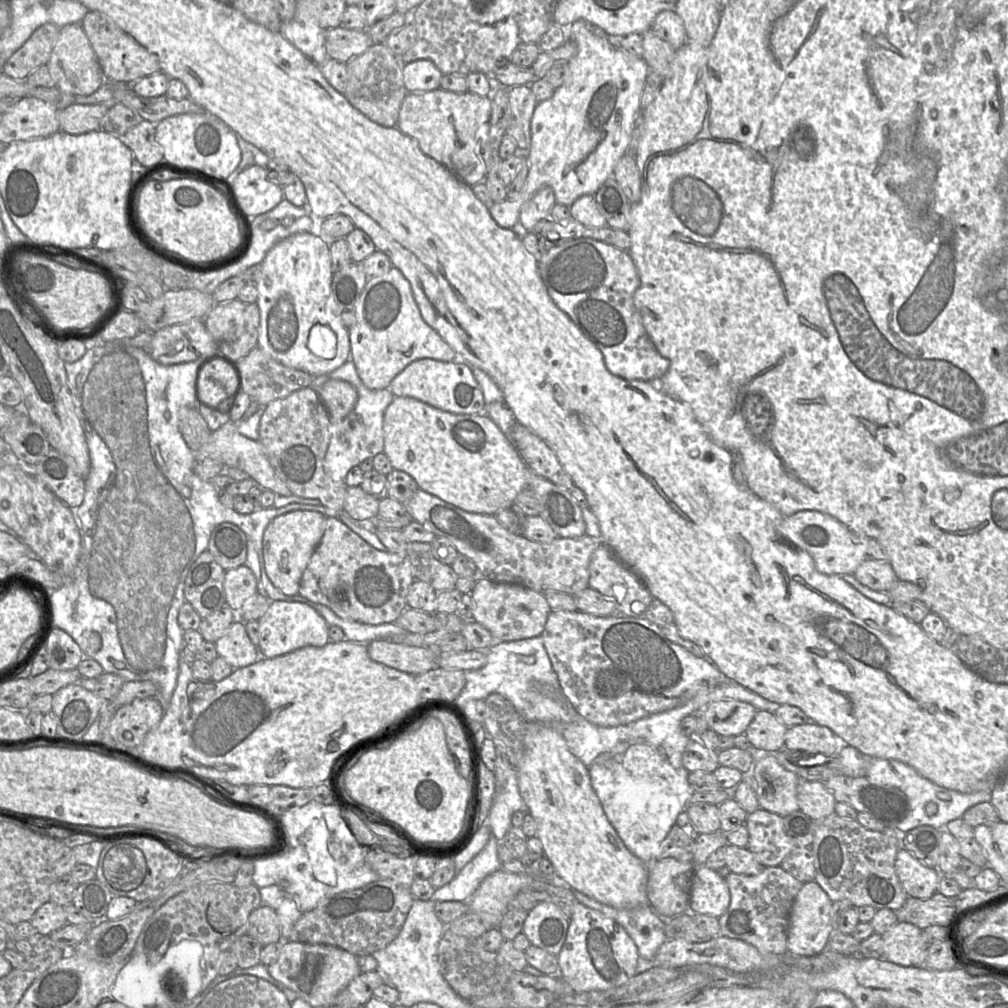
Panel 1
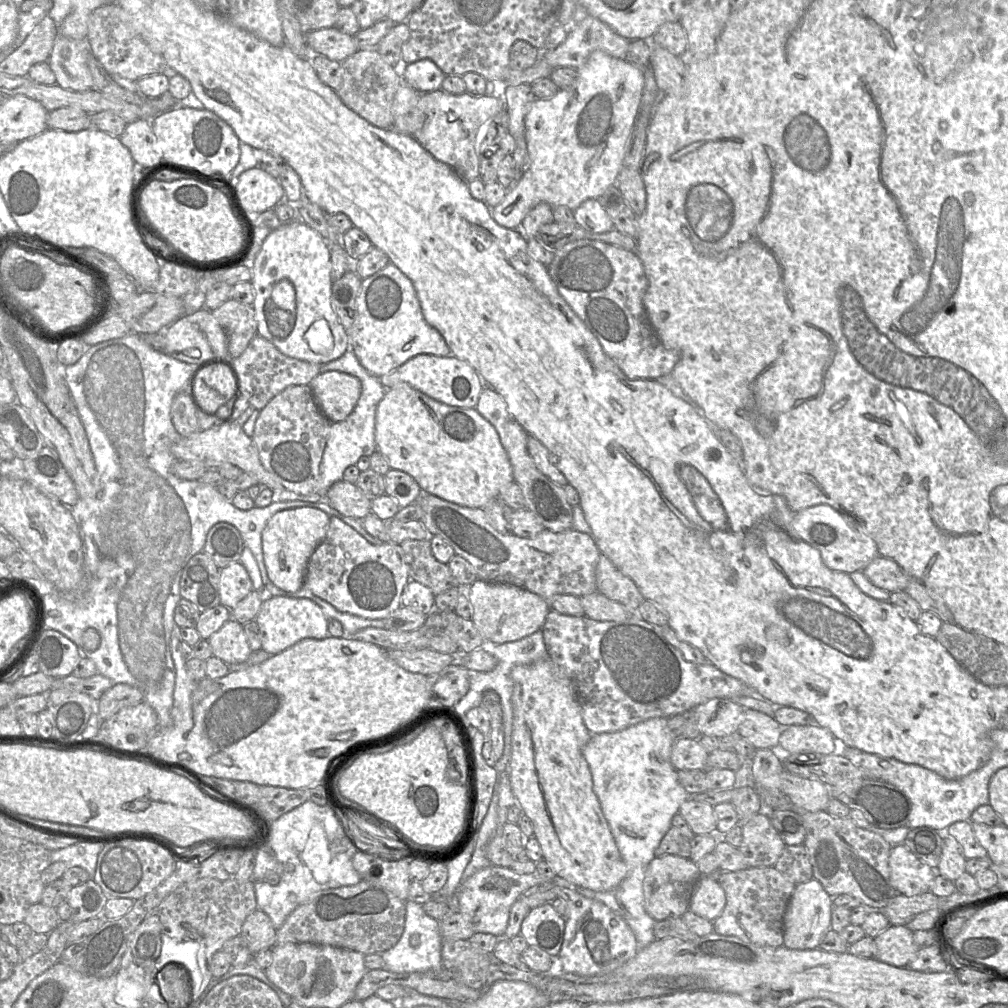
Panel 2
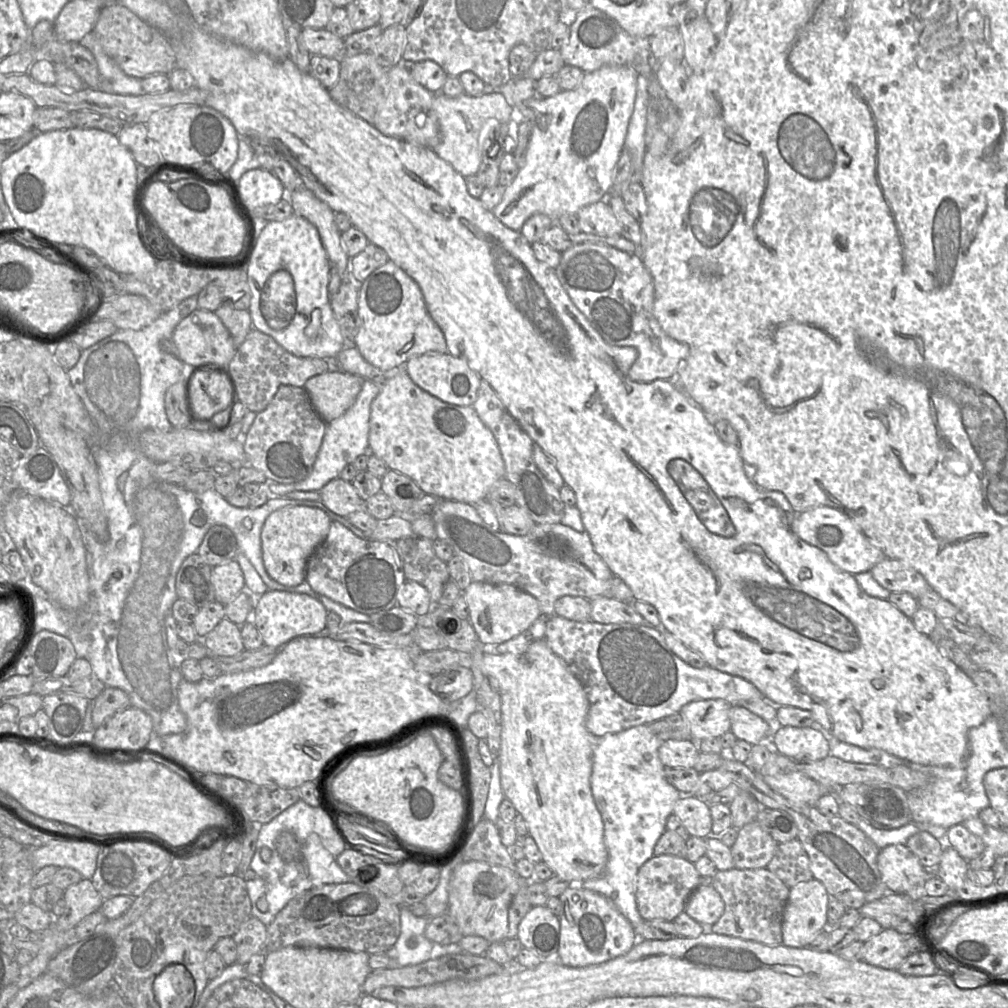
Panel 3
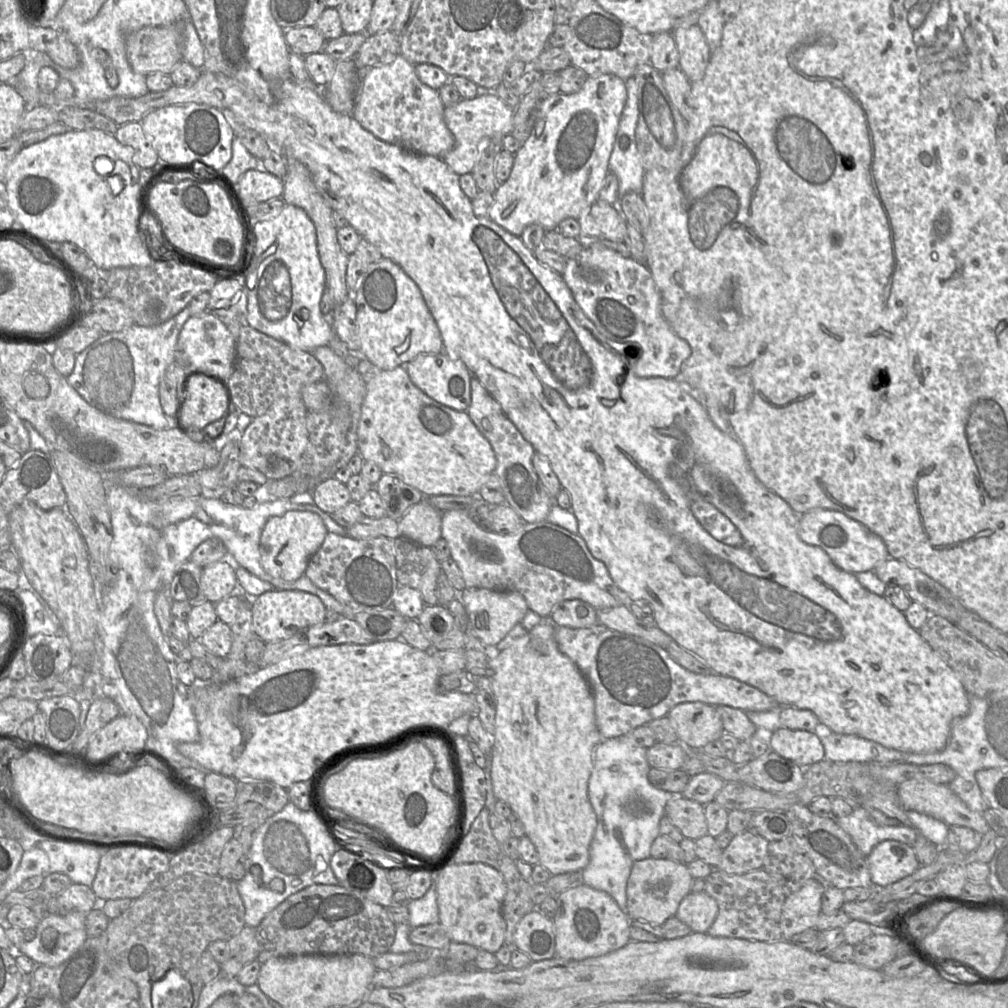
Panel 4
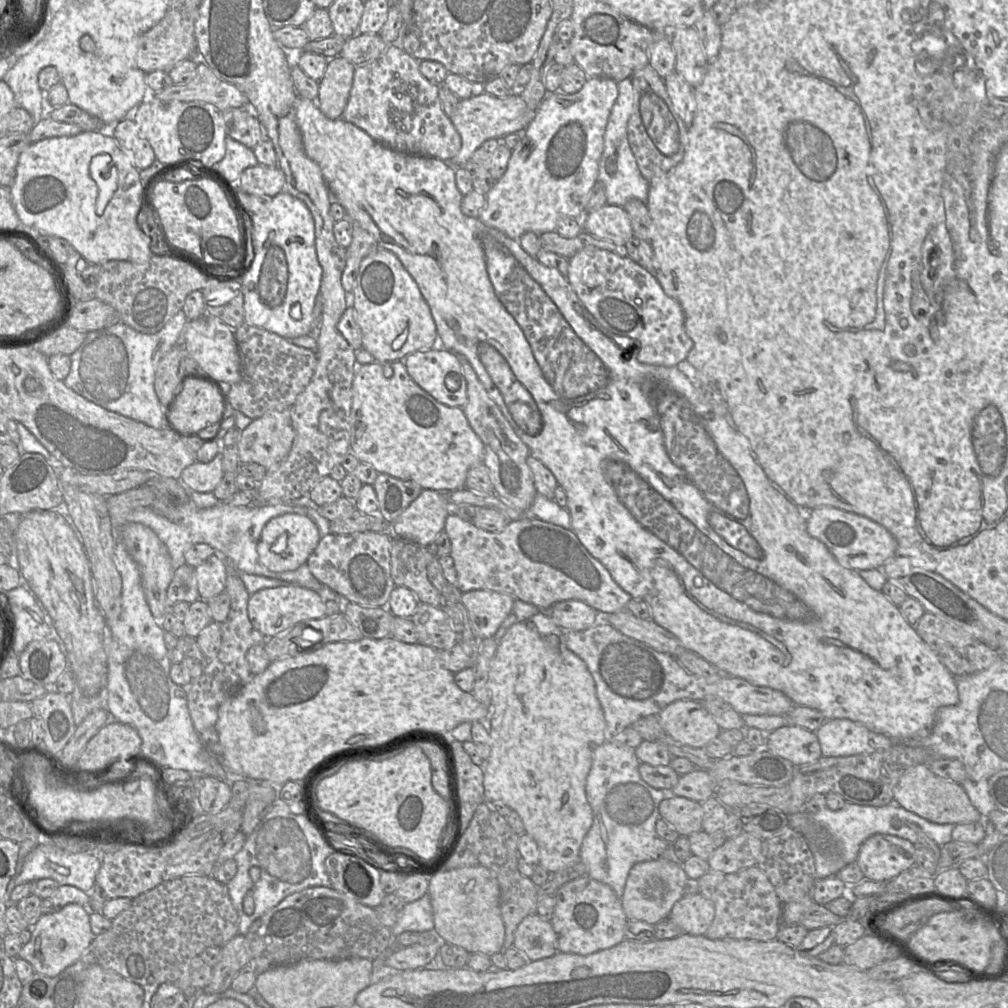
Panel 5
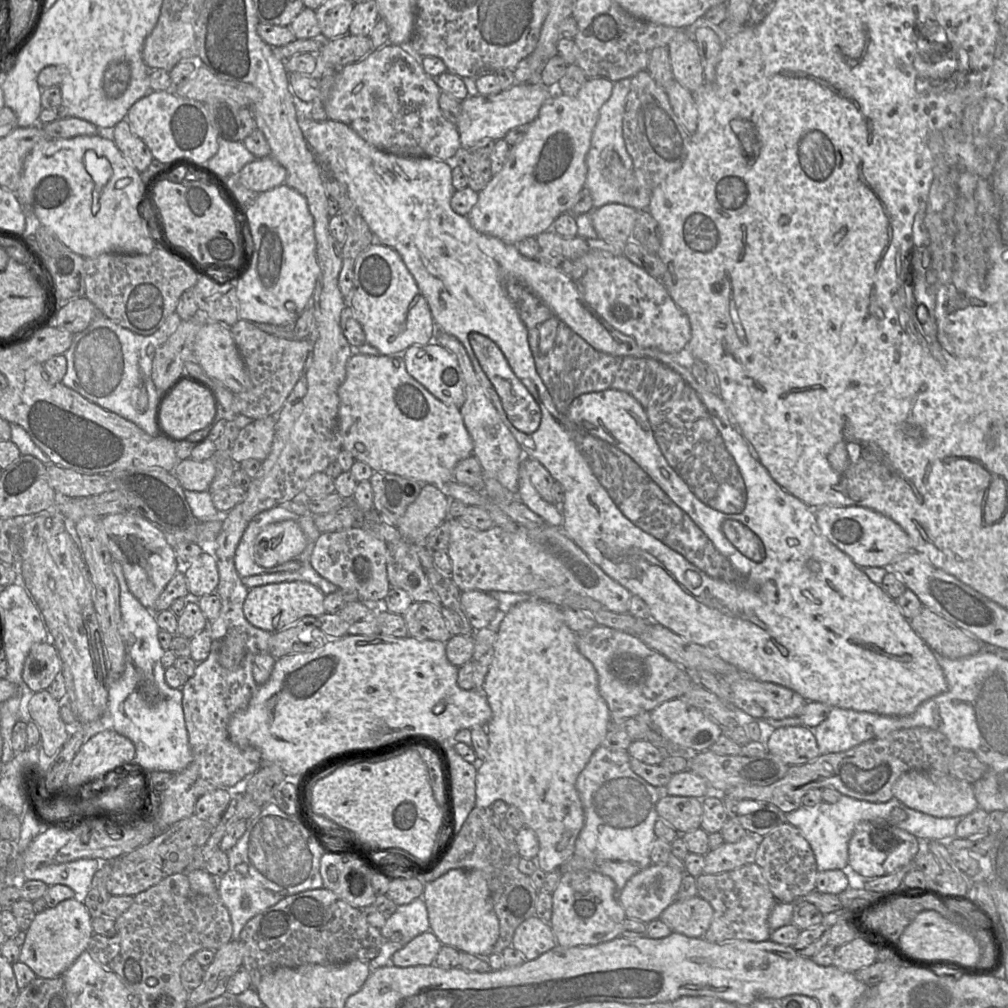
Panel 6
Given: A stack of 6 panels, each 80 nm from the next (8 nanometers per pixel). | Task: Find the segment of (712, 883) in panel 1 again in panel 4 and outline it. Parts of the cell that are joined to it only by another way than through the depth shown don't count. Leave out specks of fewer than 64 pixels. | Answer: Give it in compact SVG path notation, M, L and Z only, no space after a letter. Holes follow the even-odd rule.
M705 891L688 894L680 903L675 917L692 932L707 933L718 915L716 900Z

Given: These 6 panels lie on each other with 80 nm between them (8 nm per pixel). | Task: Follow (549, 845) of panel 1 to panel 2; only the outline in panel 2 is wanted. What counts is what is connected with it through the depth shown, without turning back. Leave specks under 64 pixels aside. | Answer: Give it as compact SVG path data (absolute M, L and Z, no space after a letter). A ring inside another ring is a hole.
M550 658L514 667L511 678L513 730L509 779L517 803L532 821L534 836L542 849L542 857L556 875L579 887L593 891L612 890L627 876L627 866L593 790L591 771L583 755L583 749L592 734L583 722L573 684L567 674Z

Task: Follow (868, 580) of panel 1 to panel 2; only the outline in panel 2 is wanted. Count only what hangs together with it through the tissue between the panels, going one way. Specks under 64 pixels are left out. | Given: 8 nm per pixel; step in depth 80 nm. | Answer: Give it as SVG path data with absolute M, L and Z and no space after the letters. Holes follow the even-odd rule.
M883 556L875 558L862 572L873 585L889 593L904 591L914 579L894 560Z

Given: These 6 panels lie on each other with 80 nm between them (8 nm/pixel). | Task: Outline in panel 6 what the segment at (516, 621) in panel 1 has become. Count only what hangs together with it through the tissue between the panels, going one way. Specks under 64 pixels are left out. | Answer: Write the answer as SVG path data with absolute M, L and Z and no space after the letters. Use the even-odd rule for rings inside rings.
M484 591L461 592L460 603L475 631L488 627L498 611L498 601Z

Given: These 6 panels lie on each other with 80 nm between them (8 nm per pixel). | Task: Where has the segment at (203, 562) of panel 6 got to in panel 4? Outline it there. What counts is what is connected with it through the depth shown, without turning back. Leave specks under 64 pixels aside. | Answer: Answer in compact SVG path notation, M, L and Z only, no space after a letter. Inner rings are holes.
M224 561L204 567L201 581L207 600L212 603L218 603L238 590L236 571Z

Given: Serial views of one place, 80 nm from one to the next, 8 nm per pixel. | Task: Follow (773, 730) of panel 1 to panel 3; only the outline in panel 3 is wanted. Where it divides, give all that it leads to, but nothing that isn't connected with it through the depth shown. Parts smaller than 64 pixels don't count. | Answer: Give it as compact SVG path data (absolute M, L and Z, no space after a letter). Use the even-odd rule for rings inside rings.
M732 706L730 709L731 732L738 740L744 740L752 746L760 744L765 738L772 737L771 726L761 717L742 706Z

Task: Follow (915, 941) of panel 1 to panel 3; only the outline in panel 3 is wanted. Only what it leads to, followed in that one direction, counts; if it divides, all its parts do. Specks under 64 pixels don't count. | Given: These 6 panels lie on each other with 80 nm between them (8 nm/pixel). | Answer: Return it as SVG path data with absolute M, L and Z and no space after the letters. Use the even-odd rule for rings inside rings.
M882 929L864 943L863 961L884 969L896 969L910 955L905 947L905 936L894 929Z

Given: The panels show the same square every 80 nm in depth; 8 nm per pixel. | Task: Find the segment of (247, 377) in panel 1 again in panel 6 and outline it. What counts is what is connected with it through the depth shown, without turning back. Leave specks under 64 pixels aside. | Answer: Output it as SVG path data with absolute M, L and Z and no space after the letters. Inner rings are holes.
M239 319L230 327L251 380L251 387L247 391L234 393L233 413L243 414L253 420L277 415L299 380L312 350L310 340L282 339L260 330L255 323Z

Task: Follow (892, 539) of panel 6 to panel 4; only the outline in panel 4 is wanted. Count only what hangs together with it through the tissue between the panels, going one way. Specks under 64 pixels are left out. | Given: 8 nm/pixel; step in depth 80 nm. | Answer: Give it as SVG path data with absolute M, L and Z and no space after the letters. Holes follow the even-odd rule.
M816 508L800 515L799 536L805 543L823 549L840 569L855 575L874 571L880 563L890 558L880 536L839 511Z

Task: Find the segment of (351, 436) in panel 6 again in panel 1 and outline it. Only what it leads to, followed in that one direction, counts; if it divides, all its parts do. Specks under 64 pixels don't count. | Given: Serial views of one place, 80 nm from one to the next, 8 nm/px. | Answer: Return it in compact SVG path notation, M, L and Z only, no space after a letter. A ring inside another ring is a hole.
M395 396L384 413L383 418L383 435L384 450L383 452L389 457L393 469L401 470L408 473L418 484L419 488L427 493L435 495L443 501L450 503L467 512L478 514L494 515L497 511L506 508L512 508L517 495L525 488L528 488L528 467L514 444L500 430L500 428L486 415L467 415L453 414L432 407L422 401L411 397Z

